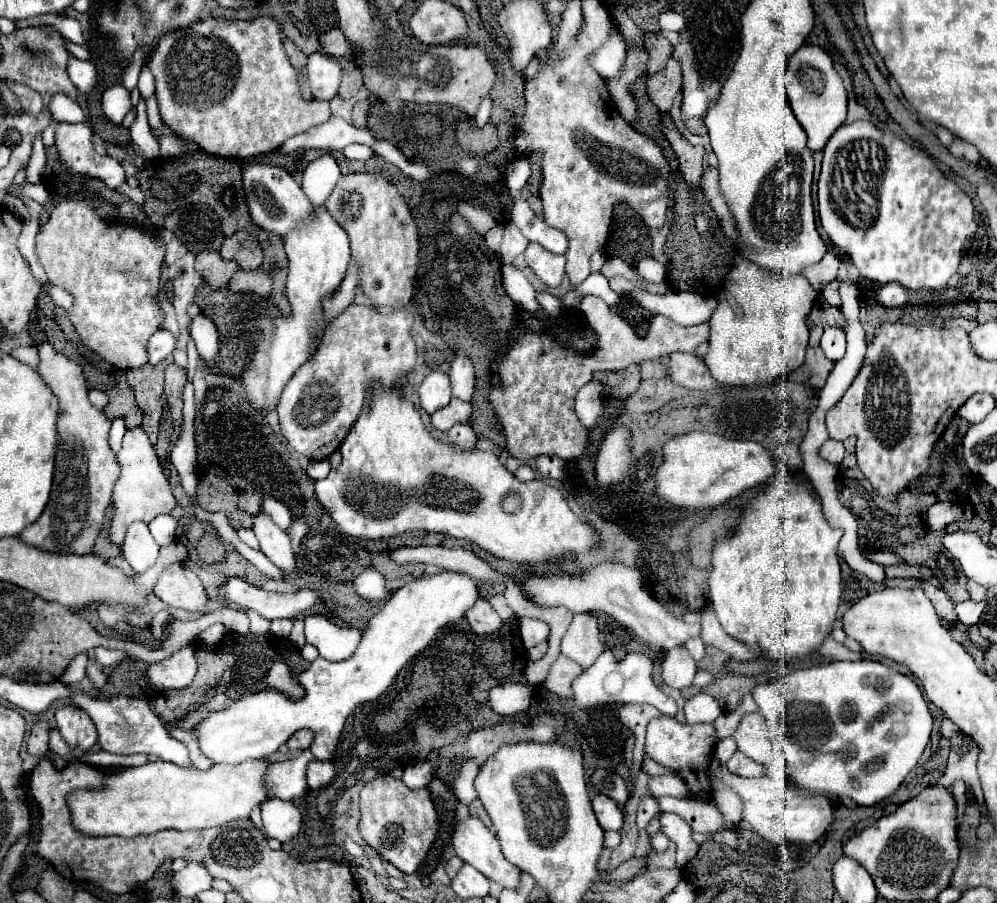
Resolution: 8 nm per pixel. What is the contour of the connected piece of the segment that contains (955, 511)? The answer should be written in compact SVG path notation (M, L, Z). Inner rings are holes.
M937 502L927 510L927 524L931 530L941 530L963 518L963 508L955 502Z

